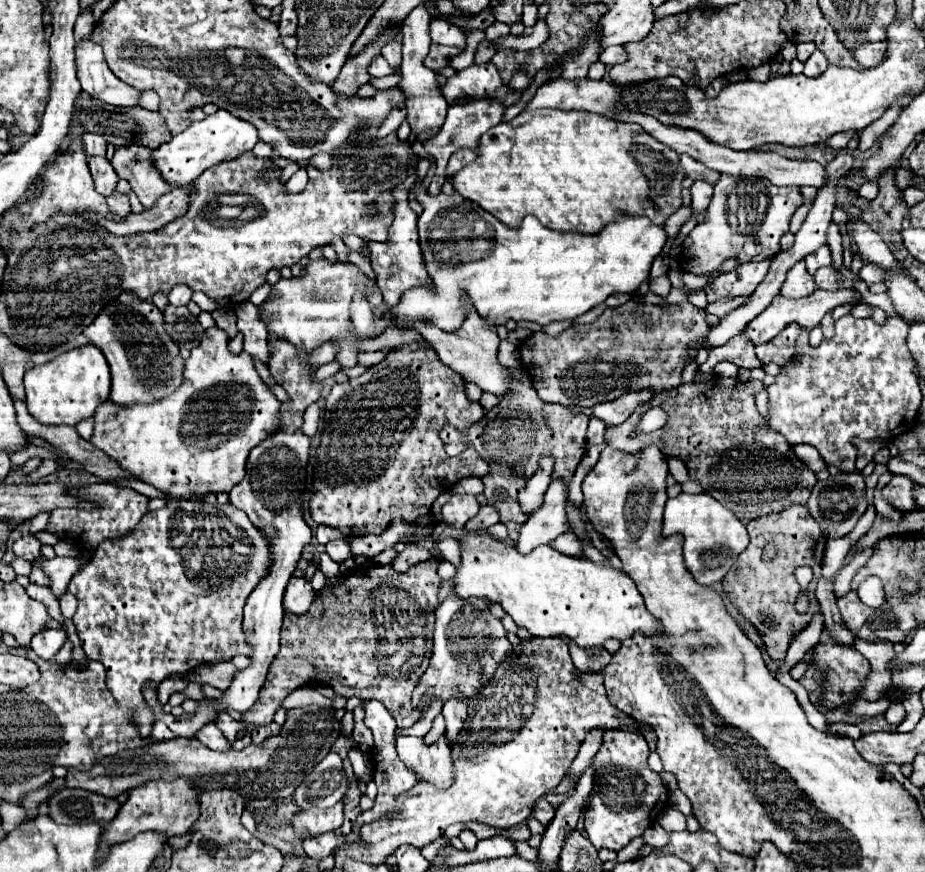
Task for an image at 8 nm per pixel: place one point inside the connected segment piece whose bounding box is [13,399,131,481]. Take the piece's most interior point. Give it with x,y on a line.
66,439

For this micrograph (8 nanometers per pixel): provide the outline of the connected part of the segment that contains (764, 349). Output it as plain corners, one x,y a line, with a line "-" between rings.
787,325
773,341
767,341
765,345
755,345
755,355
761,363
777,363
785,365
789,357
793,357
795,337
799,333
799,325

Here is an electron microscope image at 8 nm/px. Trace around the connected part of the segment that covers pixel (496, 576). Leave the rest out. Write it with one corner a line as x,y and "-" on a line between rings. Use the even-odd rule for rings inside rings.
469,535
461,541
461,565
451,585
463,599
483,597
487,603
499,603
519,627
525,627
535,637
565,637
579,647
595,647
607,639
629,639
637,631
655,637
661,635
661,623
645,609
641,593
627,573
611,565
597,565
587,557
563,555
549,545
539,545
531,553
521,555
513,545
491,539
489,535

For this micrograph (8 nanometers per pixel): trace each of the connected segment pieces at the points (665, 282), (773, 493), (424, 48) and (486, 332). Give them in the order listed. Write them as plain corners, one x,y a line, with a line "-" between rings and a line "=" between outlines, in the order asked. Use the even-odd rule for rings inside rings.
659,277
659,279
649,279
649,289
657,295
669,295
671,291
671,283
667,277
=
709,375
709,377
697,379
693,383
683,383
683,385
679,385
679,389
659,393
653,397
653,401
645,403
649,407
657,405
667,413
667,423
659,431
653,431
647,435
641,433
637,437
631,437
631,431
637,429
639,411
647,409
645,405
641,405
641,409
635,409
635,413
625,423
605,429
605,443
619,451
639,451
645,445
657,443
657,447
661,449
661,453
665,457
677,457
677,459
685,461
685,465
689,469
689,477
693,481
697,481
719,503
733,509
733,513
735,511
739,513
739,507
741,507
739,503
745,503
745,511
741,511
743,523
747,523
753,517
751,509
757,505
771,505
775,509
789,507
793,503
805,505
805,501
809,499
809,493
813,491
813,485
817,483
817,477
801,459
795,457
793,447
785,441
785,437
781,437
779,433
765,427
765,421
755,407
755,395
761,389
763,389
763,381
753,379
753,381
743,383
739,377
721,377
721,375
=
423,5
413,9
403,21
403,63
401,63
403,79
401,79
399,87
405,91
405,97
407,97
407,121
409,121
413,133
441,129
447,107
449,107
447,101
439,93
435,72
423,65
423,59
429,53
429,45
431,45
429,21
431,21
431,15
427,13
427,9
=
469,309
469,313
465,315
465,321
461,323
461,329
457,329
457,333
445,333
443,329
437,329
435,325
429,325
425,321
411,321
407,323
409,329
415,329
423,335
423,339
437,351
439,361
447,367
451,367
453,371
457,371
465,381
475,383
477,387
481,387
487,393
493,395
503,395
509,391
509,377
505,375
505,369
501,367
501,363
497,361
497,347
499,347
499,337
495,327
491,327
483,317
479,317
479,313
475,309

